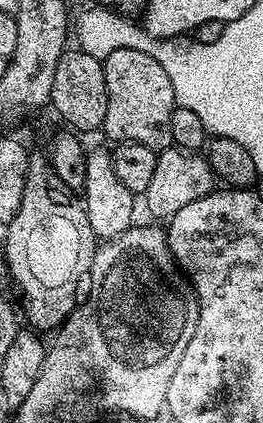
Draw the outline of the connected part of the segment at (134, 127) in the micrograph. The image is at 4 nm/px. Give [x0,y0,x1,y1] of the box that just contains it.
[101,49,175,151]

